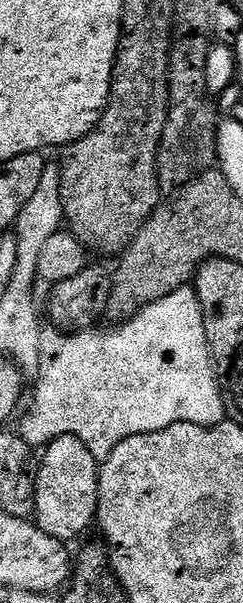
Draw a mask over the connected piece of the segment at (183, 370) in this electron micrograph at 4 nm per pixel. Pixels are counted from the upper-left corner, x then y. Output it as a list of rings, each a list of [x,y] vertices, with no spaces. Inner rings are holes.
[[[192,286],[181,287],[169,296],[142,307],[132,319],[114,326],[111,329],[114,331],[105,332],[101,330],[90,329],[88,331],[66,333],[52,325],[42,326],[41,370],[36,372],[35,375],[35,379],[37,379],[37,396],[34,397],[33,404],[30,405],[29,412],[26,413],[21,427],[19,426],[19,434],[35,449],[44,448],[64,435],[74,435],[87,445],[98,461],[104,461],[123,441],[127,441],[127,437],[135,437],[143,433],[151,433],[152,431],[162,431],[176,423],[194,423],[200,427],[218,427],[221,423],[226,422],[227,404],[221,389],[219,376],[215,370],[215,360],[209,349],[209,338],[205,332],[205,318],[201,312],[201,302]]]

